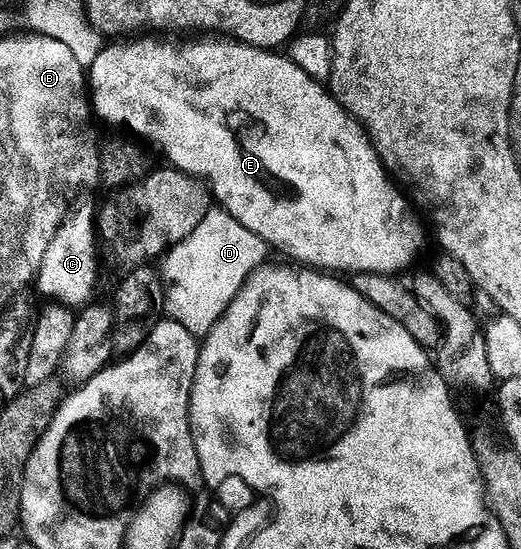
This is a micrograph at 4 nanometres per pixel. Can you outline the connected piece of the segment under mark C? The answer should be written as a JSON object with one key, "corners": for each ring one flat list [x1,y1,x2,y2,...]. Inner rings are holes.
{"corners":[[78,201,71,213,59,224,55,236,47,244,47,252,43,252,41,267,35,275,35,286,38,286,54,303,70,308,81,308,94,297,93,285,97,282,97,222,93,219,93,206,89,202]]}

